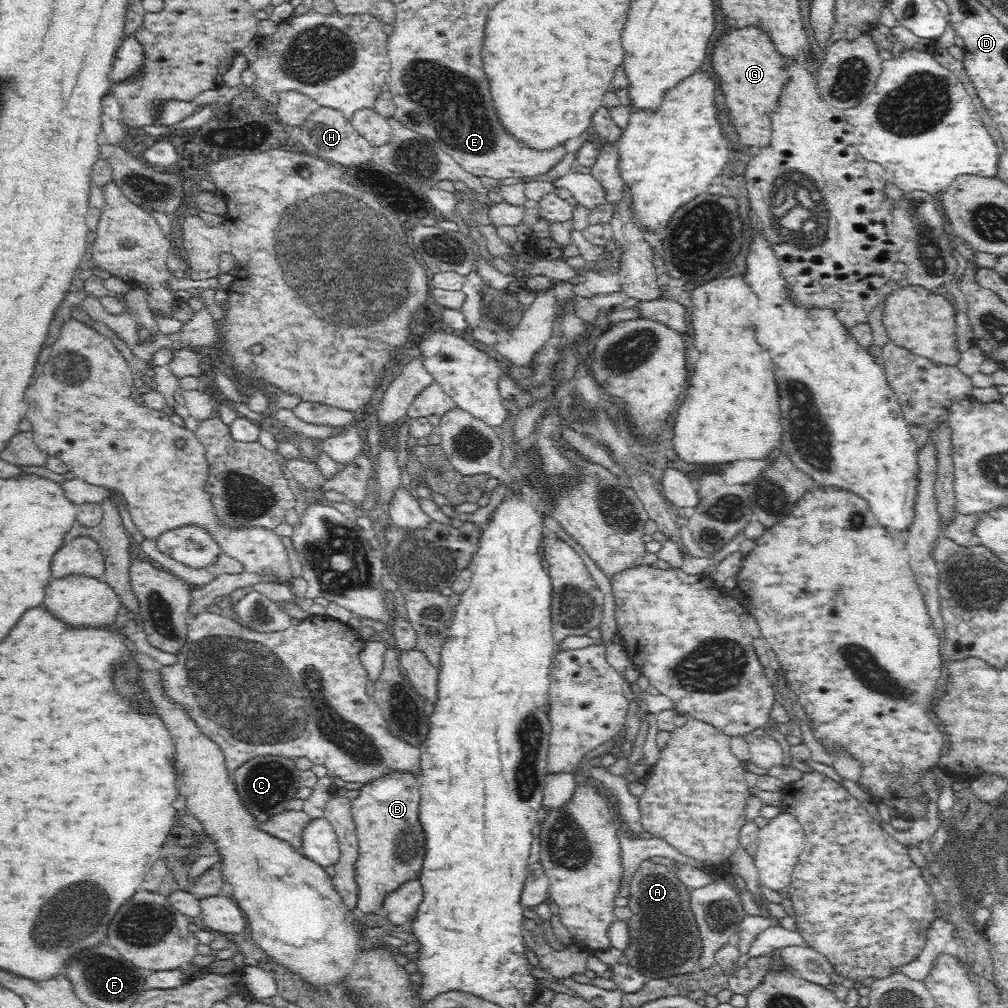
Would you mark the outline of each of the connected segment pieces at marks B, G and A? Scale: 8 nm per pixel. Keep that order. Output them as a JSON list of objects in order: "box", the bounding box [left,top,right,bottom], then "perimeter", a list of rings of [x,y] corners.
[{"box":[350,773,425,914],"perimeter":[[[390,773],[364,783],[359,794],[350,799],[350,816],[357,838],[357,855],[353,862],[353,881],[356,887],[355,908],[370,914],[382,910],[383,902],[388,893],[395,891],[409,880],[418,878],[421,872],[422,858],[425,856],[425,833],[418,816],[420,800],[420,782],[410,773]]]},{"box":[712,28,788,126],"perimeter":[[[758,28],[734,30],[720,38],[712,50],[712,64],[720,76],[720,88],[724,102],[730,110],[734,126],[746,126],[746,118],[770,114],[776,110],[776,102],[788,84],[788,72],[784,58],[776,52],[770,38]]]},{"box":[623,859,701,978],"perimeter":[[[649,859],[641,860],[640,866],[629,878],[628,907],[633,916],[627,924],[631,941],[623,949],[628,962],[646,978],[660,978],[668,974],[684,974],[697,970],[695,966],[701,955],[701,938],[696,919],[689,903],[688,888],[673,866],[664,866]]]}]

